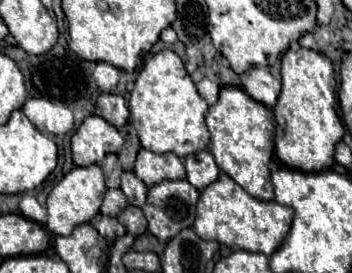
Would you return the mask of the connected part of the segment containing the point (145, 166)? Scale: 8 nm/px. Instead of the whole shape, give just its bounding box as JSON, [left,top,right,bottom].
[135,148,185,186]

